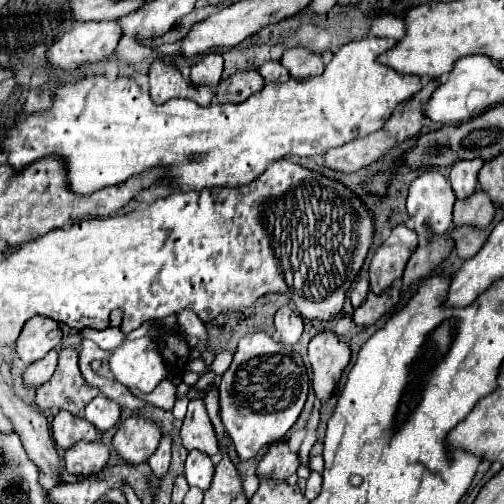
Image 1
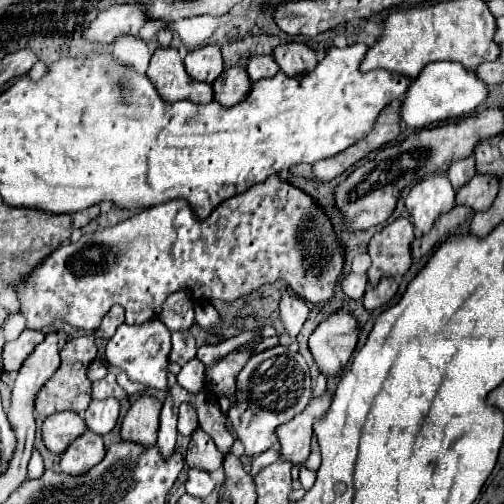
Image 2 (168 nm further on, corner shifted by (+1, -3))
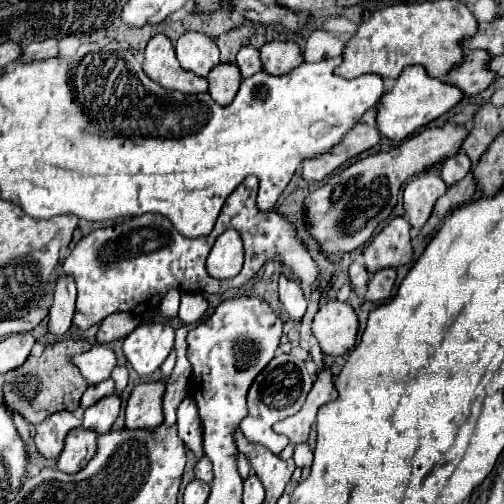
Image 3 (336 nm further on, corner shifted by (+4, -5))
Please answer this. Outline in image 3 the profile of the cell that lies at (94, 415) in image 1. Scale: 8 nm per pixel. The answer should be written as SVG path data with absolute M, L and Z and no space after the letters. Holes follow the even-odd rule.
M112 393L104 399L100 399L98 403L94 403L92 407L88 407L84 411L84 429L96 431L98 435L110 431L110 427L114 425L118 413L120 413L120 395Z

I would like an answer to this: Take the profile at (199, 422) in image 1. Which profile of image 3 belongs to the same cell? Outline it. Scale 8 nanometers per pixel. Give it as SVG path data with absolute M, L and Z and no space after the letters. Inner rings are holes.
M208 457L200 459L198 465L196 465L196 469L194 469L194 473L196 473L196 479L200 479L200 481L204 481L204 483L210 483L210 481L214 479L212 461L208 461Z

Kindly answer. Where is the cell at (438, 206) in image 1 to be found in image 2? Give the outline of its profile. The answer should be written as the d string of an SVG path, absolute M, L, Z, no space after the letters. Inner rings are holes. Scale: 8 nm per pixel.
M433 175L433 177L425 179L425 181L419 181L419 183L411 189L411 193L409 193L407 199L405 199L405 205L407 205L407 211L409 211L411 219L413 219L413 225L425 235L425 233L431 231L431 227L435 225L435 221L437 221L443 213L449 213L449 211L453 209L453 205L455 205L455 189L451 187L451 183L449 183L447 177Z

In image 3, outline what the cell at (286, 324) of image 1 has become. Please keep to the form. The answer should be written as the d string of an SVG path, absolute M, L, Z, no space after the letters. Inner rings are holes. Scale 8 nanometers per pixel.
M282 273L278 279L278 291L280 291L280 303L284 305L288 317L294 321L300 321L306 311L306 299L300 283L294 277Z

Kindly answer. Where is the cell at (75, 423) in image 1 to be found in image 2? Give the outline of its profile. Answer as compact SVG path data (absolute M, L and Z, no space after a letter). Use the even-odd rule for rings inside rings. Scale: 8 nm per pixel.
M63 411L49 415L43 423L43 443L51 453L61 455L73 439L81 437L87 431L85 421L79 417L79 413Z

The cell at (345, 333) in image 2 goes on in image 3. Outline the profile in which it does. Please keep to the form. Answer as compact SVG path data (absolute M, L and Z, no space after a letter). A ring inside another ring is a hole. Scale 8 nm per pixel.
M334 299L320 307L314 317L312 331L322 347L322 353L342 355L356 343L358 317L348 303L340 303Z

